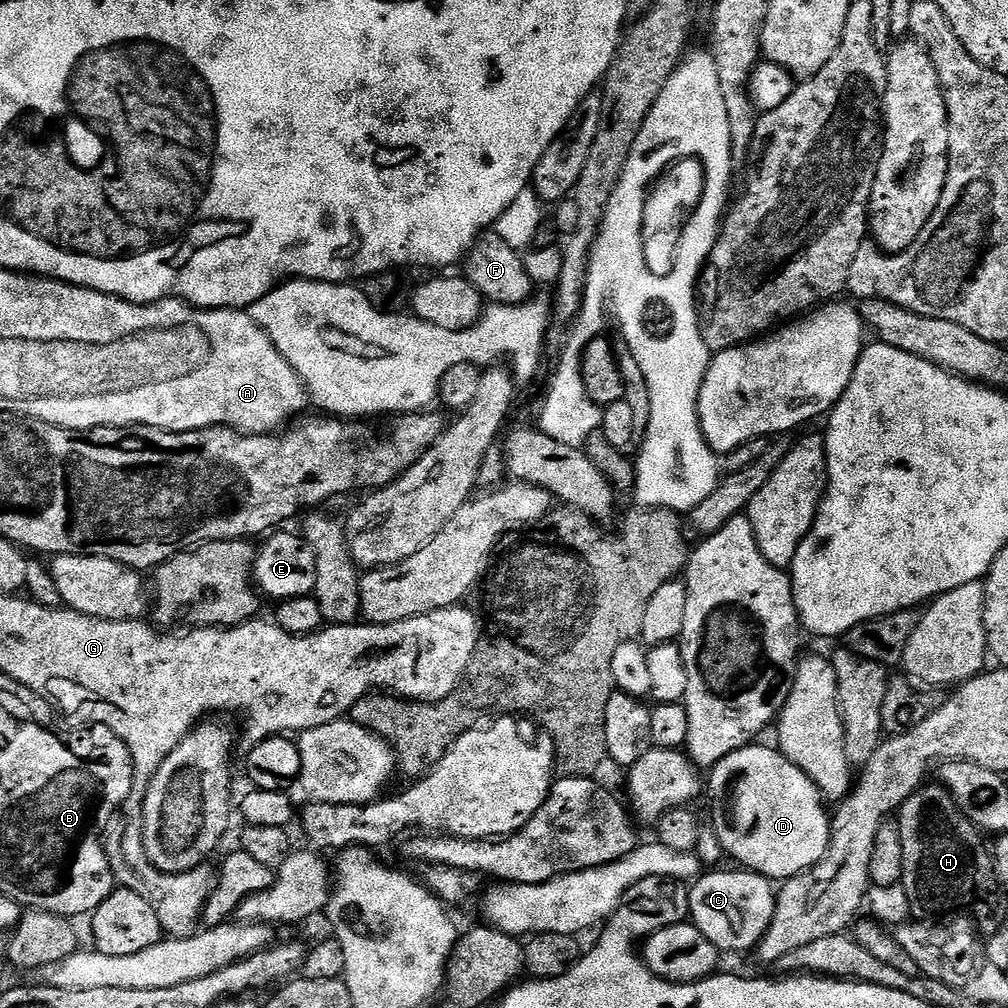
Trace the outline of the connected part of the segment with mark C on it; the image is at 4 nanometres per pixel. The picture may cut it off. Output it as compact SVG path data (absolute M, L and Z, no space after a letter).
M712 870L701 875L689 889L689 917L696 928L702 930L710 942L714 942L717 949L728 952L751 951L764 936L766 930L773 921L776 909L777 893L773 883L767 877L756 872L736 870L740 872L720 872L724 870Z

